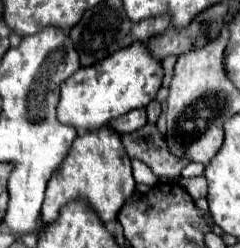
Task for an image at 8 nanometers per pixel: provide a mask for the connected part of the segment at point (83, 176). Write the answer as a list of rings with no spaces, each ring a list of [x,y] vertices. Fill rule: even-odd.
[[[101,126],[101,130],[89,130],[73,140],[65,162],[53,172],[47,184],[45,202],[41,208],[43,224],[51,224],[53,220],[57,220],[59,210],[75,198],[87,200],[101,216],[101,220],[107,222],[117,216],[117,212],[121,210],[125,200],[131,198],[133,192],[135,180],[131,174],[131,162],[121,144],[121,136],[111,126]]]

